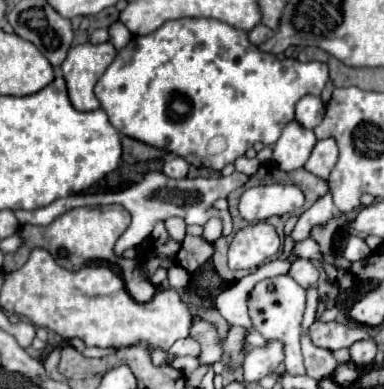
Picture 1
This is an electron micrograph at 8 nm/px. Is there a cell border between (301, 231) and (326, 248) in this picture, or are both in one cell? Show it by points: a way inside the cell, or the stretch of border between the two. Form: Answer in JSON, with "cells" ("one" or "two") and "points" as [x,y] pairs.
{"cells":"two","points":[[310,237],[310,233],[312,232],[313,228],[328,224],[329,220],[332,220],[335,216],[337,216]]}

